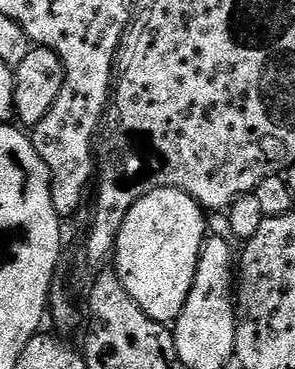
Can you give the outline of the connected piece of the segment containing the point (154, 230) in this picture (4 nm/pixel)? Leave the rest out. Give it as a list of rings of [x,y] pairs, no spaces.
[[[153,189],[126,212],[112,254],[112,268],[140,311],[163,323],[178,320],[196,279],[198,256],[208,236],[201,205],[179,189]]]

